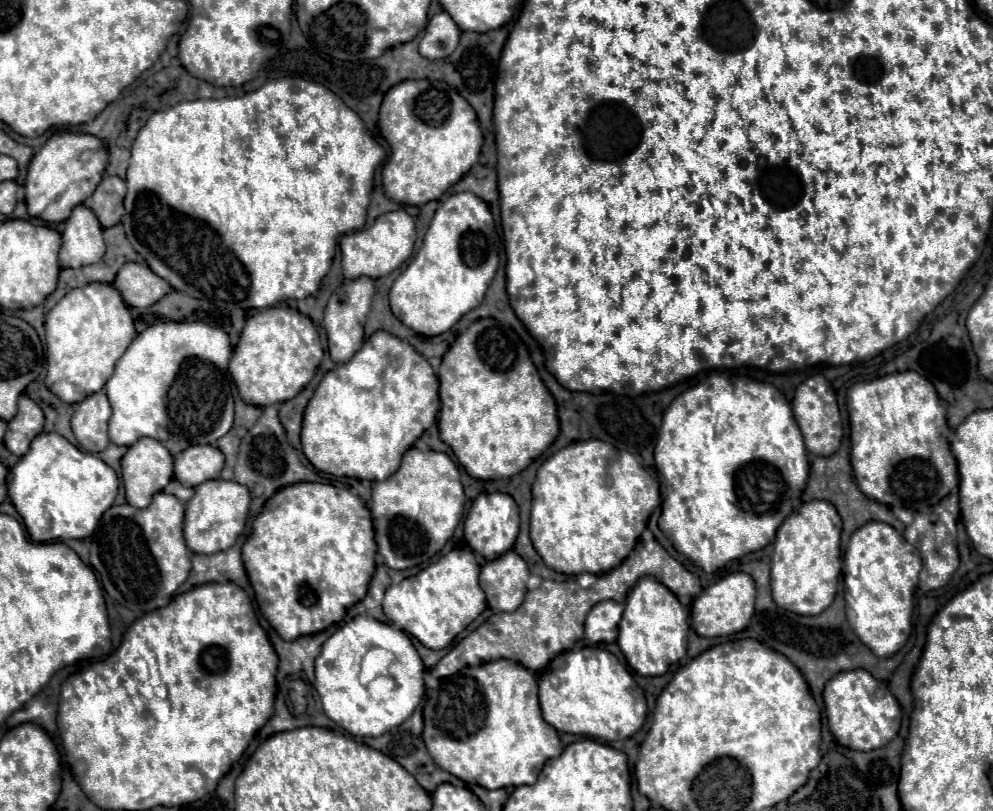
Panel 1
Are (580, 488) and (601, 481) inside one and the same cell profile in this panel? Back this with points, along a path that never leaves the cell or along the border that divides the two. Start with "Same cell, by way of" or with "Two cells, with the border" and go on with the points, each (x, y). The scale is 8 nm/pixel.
Same cell, by way of (579, 487), (590, 477)

